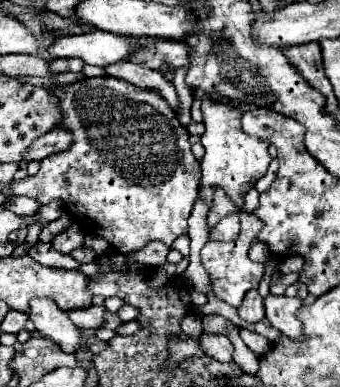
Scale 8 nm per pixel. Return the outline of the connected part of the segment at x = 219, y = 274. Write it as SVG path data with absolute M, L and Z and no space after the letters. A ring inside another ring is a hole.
M250 212L240 214L240 224L242 224L240 236L234 242L206 242L206 246L200 252L202 264L212 278L214 294L218 294L219 299L231 306L240 306L244 294L250 288L258 288L264 274L264 266L248 258L248 248L256 240L258 230L262 230L262 224Z

